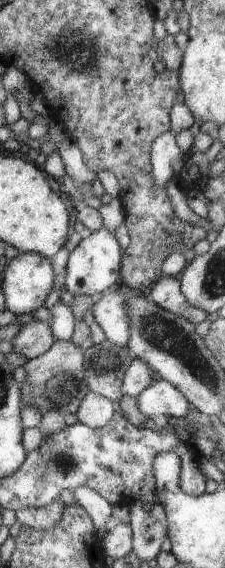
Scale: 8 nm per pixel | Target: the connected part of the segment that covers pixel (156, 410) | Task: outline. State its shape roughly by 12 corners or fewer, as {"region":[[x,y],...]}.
{"region":[[165,380],[136,399],[139,413],[186,418],[187,399]]}

